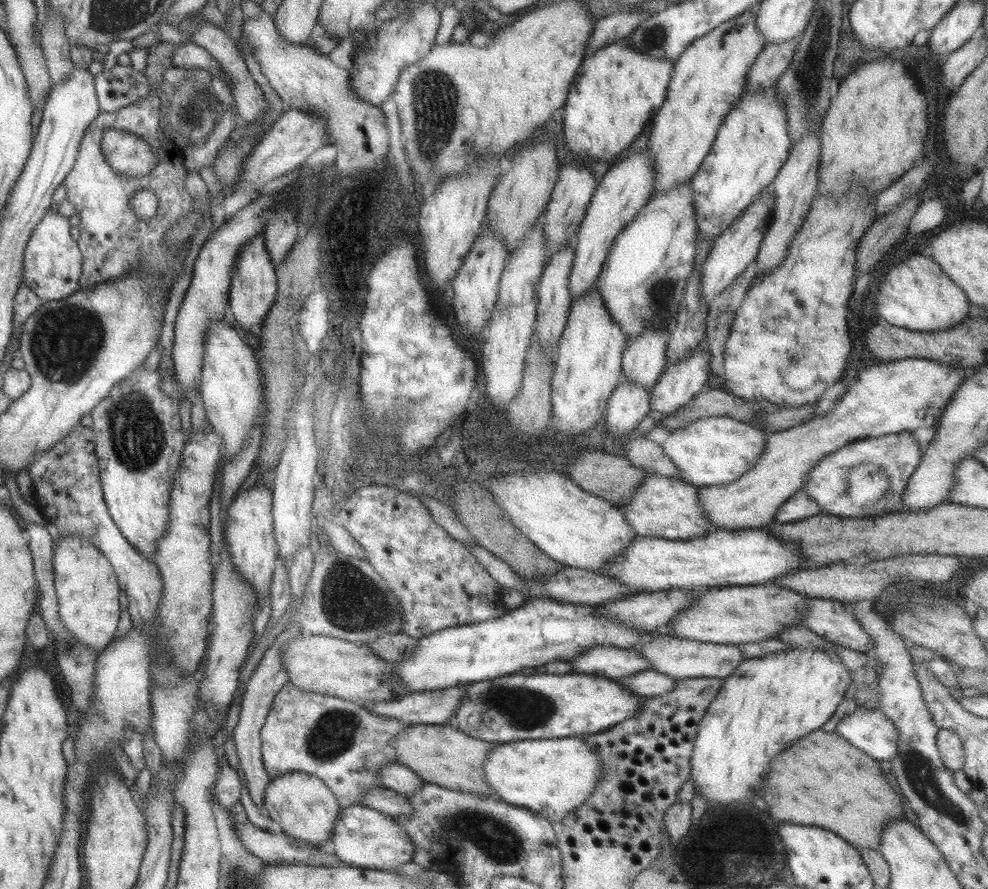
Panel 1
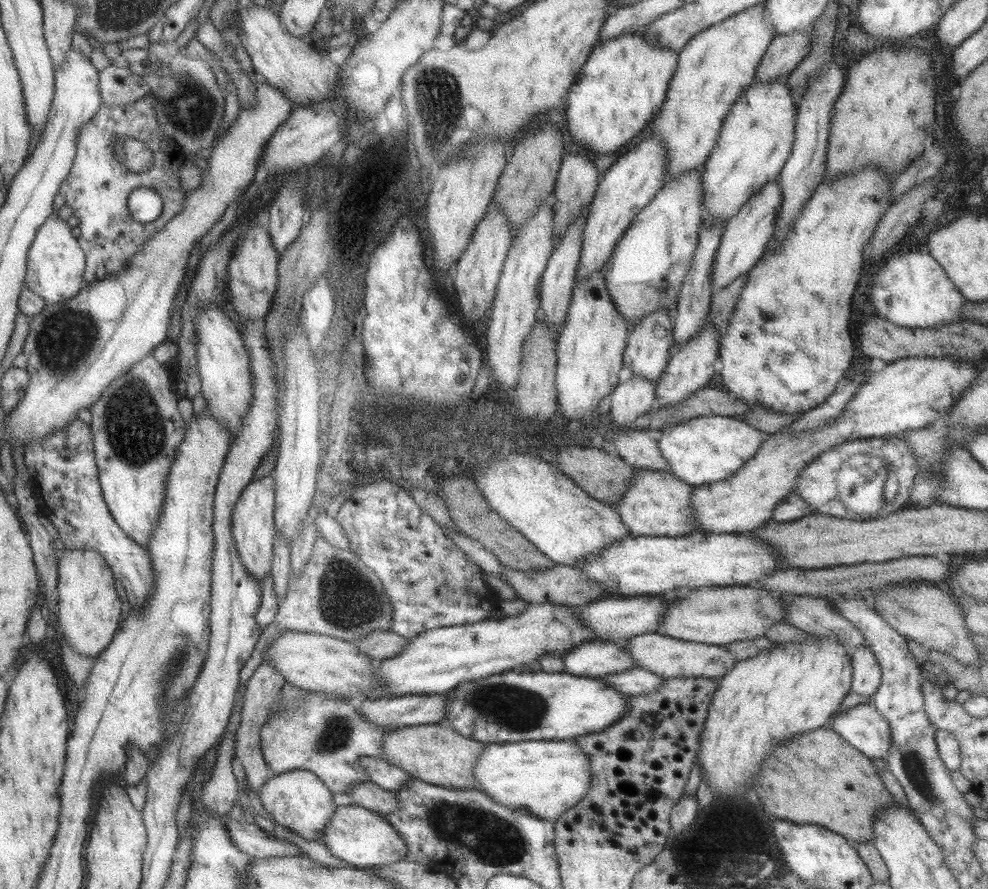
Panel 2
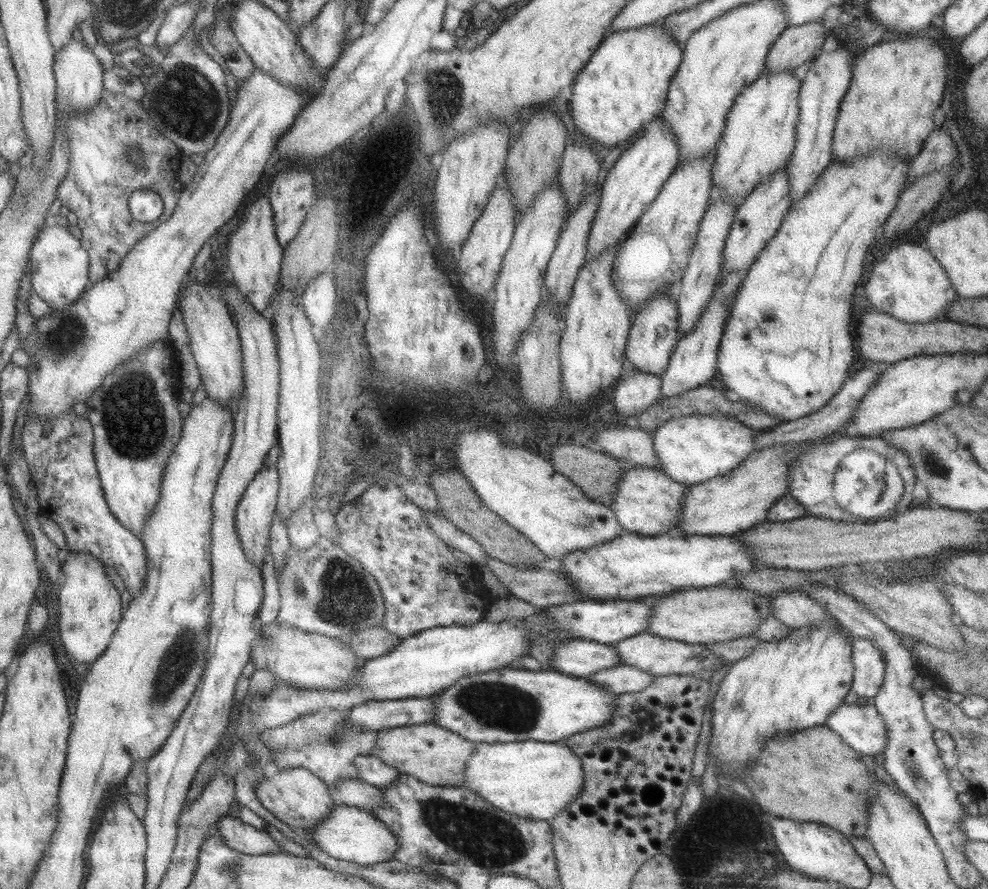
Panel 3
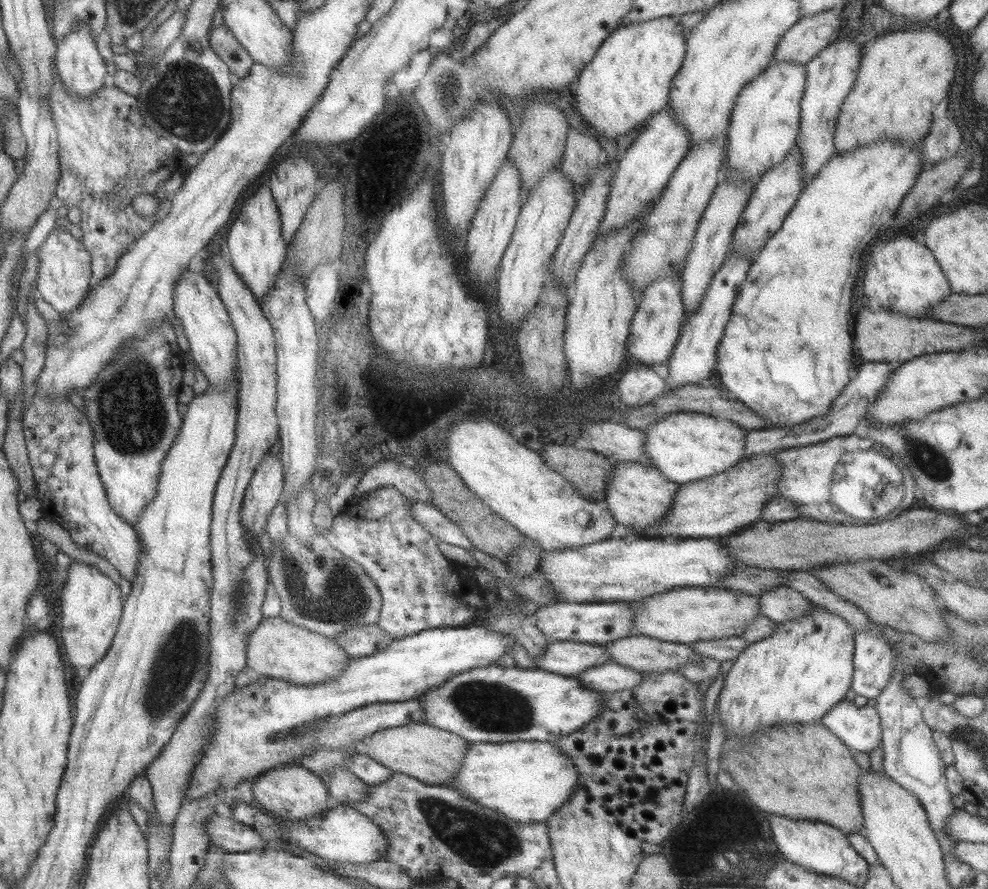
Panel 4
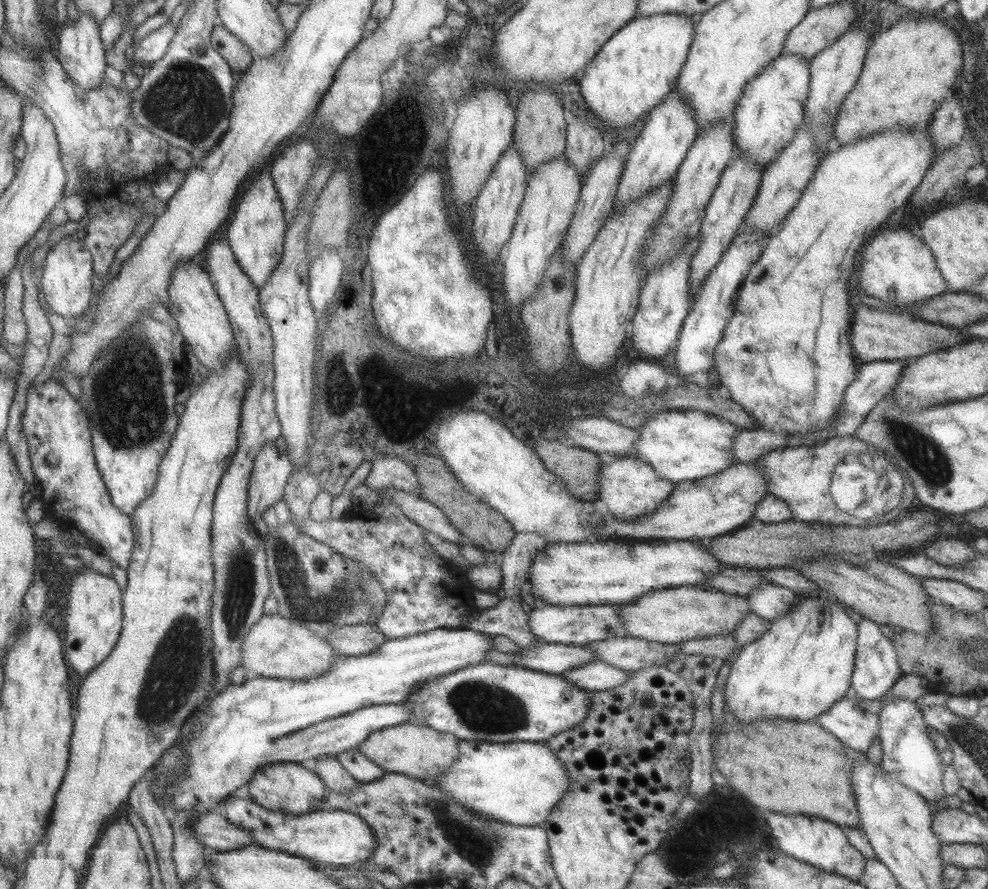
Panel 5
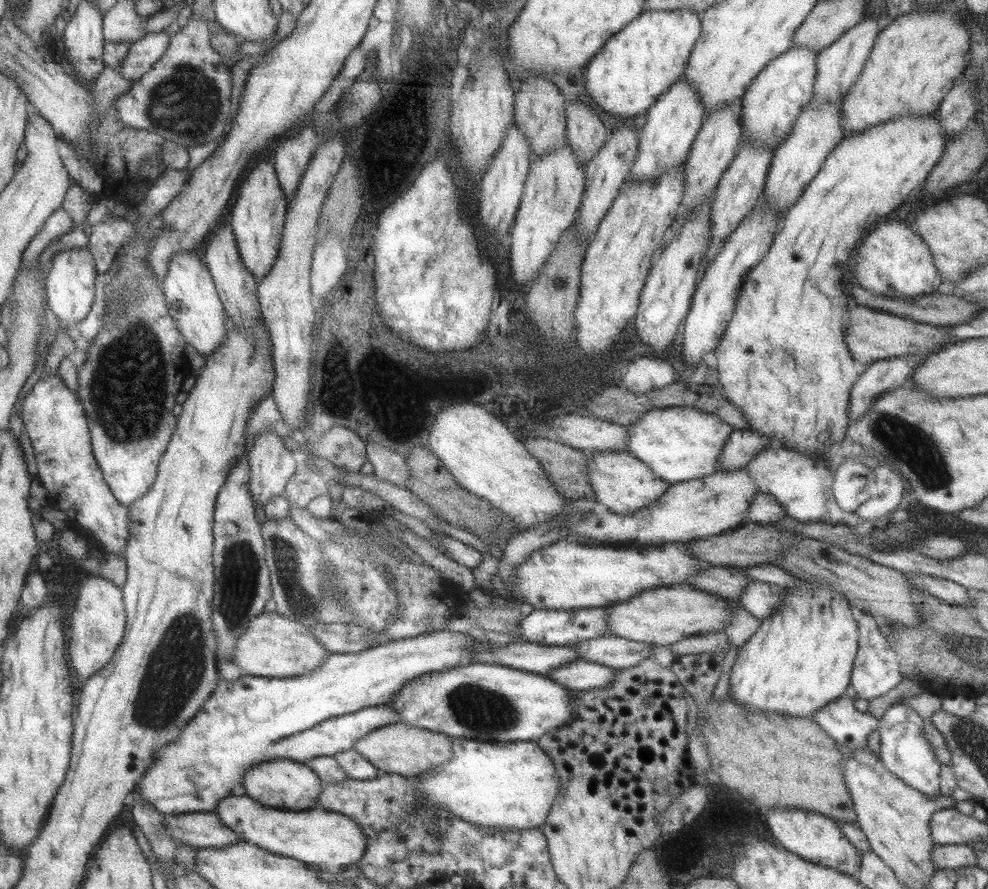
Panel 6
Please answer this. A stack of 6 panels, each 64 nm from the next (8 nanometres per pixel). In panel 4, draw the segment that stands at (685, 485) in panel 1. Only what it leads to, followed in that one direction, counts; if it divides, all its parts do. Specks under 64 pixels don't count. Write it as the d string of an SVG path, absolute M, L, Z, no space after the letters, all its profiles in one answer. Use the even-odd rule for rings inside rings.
M613 462L612 475L606 484L607 510L616 524L627 528L644 530L648 526L659 524L671 508L675 493L680 484L668 481L651 464L639 462Z

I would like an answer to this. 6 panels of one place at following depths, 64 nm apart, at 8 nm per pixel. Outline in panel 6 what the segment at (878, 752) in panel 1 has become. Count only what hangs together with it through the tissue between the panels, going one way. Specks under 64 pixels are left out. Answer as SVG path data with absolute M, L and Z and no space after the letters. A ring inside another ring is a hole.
M846 695L835 698L828 703L823 709L811 713L811 720L823 730L836 744L847 747L847 750L863 749L867 744L867 737L875 731L878 726L877 718L874 718L867 711L857 712L853 708L854 699Z

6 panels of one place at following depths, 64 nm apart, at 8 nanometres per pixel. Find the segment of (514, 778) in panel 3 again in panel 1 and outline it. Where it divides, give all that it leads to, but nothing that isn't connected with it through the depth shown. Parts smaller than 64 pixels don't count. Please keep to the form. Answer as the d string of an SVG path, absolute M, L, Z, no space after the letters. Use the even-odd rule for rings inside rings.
M569 736L569 738L527 739L495 744L487 753L483 778L487 788L491 788L499 800L516 807L526 808L550 823L554 823L565 818L591 796L599 781L601 765L599 755L591 752L591 748L583 742L583 738Z

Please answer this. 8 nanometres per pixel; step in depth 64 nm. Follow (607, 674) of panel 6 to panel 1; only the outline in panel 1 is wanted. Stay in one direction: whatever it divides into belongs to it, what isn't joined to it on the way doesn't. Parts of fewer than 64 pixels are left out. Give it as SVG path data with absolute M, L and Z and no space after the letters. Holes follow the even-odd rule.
M651 668L642 670L635 674L635 676L615 678L614 680L628 691L641 697L661 696L673 690L674 684L678 681L678 679L674 679L672 676L667 676Z

